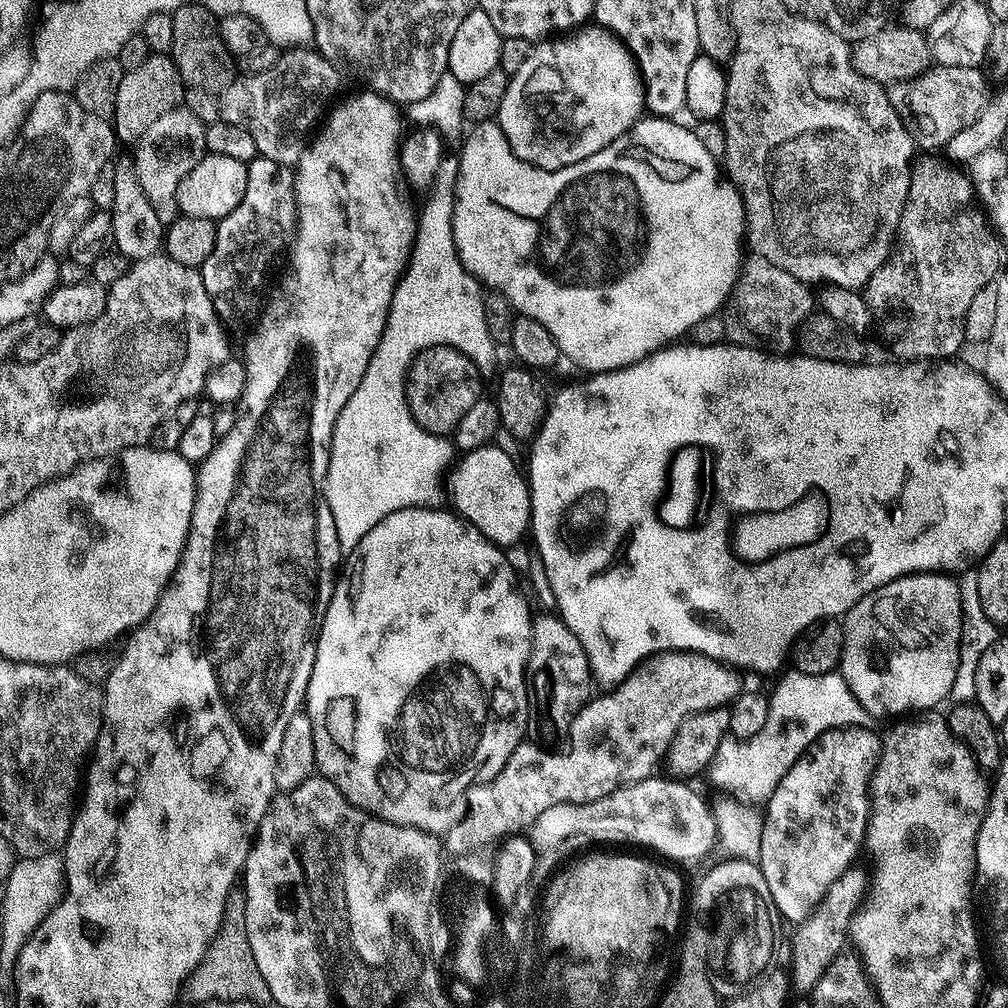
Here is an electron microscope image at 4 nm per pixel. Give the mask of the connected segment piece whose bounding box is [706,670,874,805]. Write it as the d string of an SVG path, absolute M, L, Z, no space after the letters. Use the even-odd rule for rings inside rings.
M795 670L780 681L770 692L766 726L754 740L727 739L718 746L706 776L720 792L741 800L744 804L763 805L774 794L778 782L786 778L786 770L815 740L841 728L867 728L874 717L854 698L850 686L839 671L830 674L802 674Z

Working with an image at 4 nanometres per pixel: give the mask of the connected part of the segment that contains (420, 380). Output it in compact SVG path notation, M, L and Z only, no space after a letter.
M434 346L421 352L408 372L408 405L414 418L428 432L451 433L462 422L466 410L482 398L482 373L466 355L450 346Z

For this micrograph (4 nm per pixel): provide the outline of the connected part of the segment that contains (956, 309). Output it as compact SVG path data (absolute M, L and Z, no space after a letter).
M938 160L915 161L908 201L900 219L898 243L890 259L868 280L866 299L875 327L896 343L896 352L904 362L944 362L966 344L966 310L982 286L993 283L1001 271L1001 241L992 231L978 207L967 175L946 168Z

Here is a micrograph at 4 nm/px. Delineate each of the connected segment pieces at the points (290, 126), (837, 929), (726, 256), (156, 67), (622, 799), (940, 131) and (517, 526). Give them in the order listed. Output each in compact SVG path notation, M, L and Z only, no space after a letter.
M304 47L281 51L278 62L270 70L262 70L262 74L237 75L218 96L221 120L246 130L254 138L259 155L289 166L295 166L302 158L317 127L316 116L323 117L333 103L332 95L339 90L342 77L341 69L315 47Z
M853 866L851 868L846 869L842 874L842 878L838 878L838 882L834 882L834 886L830 886L830 890L828 891L827 895L824 896L824 901L821 902L819 908L817 908L816 911L813 912L812 915L807 920L805 920L803 924L799 925L799 927L795 929L796 937L794 937L792 940L792 968L790 967L790 976L793 980L794 988L797 993L811 993L812 989L816 987L816 983L822 978L822 974L824 973L824 971L826 971L827 968L830 966L830 962L834 962L834 958L838 955L841 955L841 953L845 951L844 940L846 944L846 937L849 935L850 929L852 927L852 918L856 915L857 912L861 911L862 905L870 891L869 869L867 872L866 869L860 867L861 866Z
M654 115L641 118L627 132L614 138L610 146L598 150L598 154L590 154L590 158L582 158L582 162L574 162L553 172L519 160L514 150L508 147L506 134L500 130L495 119L483 120L481 124L475 125L472 133L464 140L464 149L458 153L460 174L457 176L452 229L456 253L460 255L464 269L476 277L481 285L502 293L519 315L534 318L534 322L542 322L542 326L546 326L546 330L554 334L554 342L558 342L561 357L565 361L573 360L578 367L585 368L585 373L616 372L687 337L684 336L687 332L689 335L696 325L718 312L736 288L736 279L740 277L742 261L746 256L744 199L736 185L727 175L722 174L717 157L708 153L702 142L698 142L691 127L683 128L676 123L680 122Z
M151 54L142 66L124 73L122 86L118 86L118 102L114 106L114 114L110 117L114 125L117 141L121 145L134 146L162 118L162 114L170 114L170 110L181 107L186 89L182 82L182 74L178 74L178 66L174 66L171 55Z
M661 774L647 776L645 780L639 780L636 784L628 784L625 788L619 788L605 797L604 806L612 815L612 826L622 832L628 840L640 840L644 848L653 848L656 852L661 852L664 856L669 856L672 860L700 860L708 851L718 844L718 831L716 829L716 818L713 809L708 809L708 804L686 784L682 784L681 779L667 780Z
M933 66L914 80L891 85L887 89L887 93L898 118L902 118L906 130L911 134L913 145L917 149L936 148L936 150L940 150L950 142L950 138L954 138L954 134L958 134L959 131L975 122L978 116L982 114L984 107L990 103L987 79L989 80L989 77L980 68Z
M489 442L483 448L475 448L463 453L452 464L446 476L446 500L450 502L451 511L469 520L478 531L492 544L499 548L511 550L520 539L527 537L532 522L532 492L528 489L525 473L516 465L516 460L504 448L495 448L495 443Z

